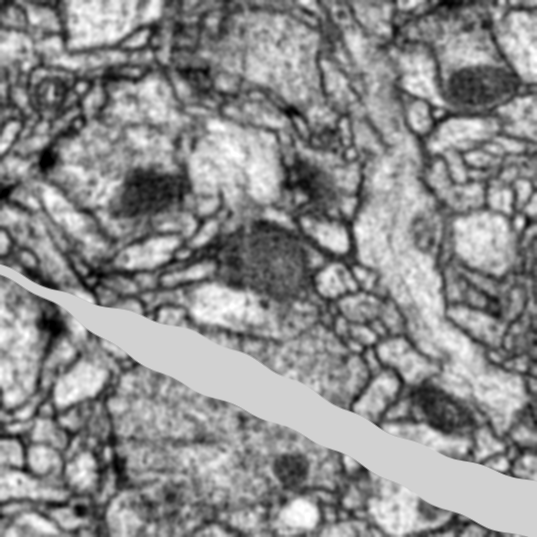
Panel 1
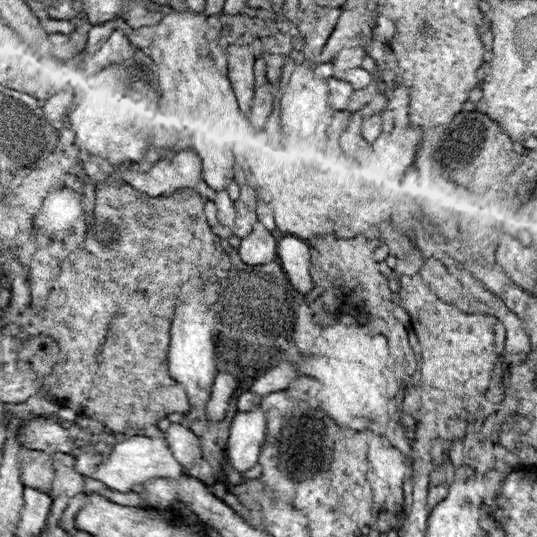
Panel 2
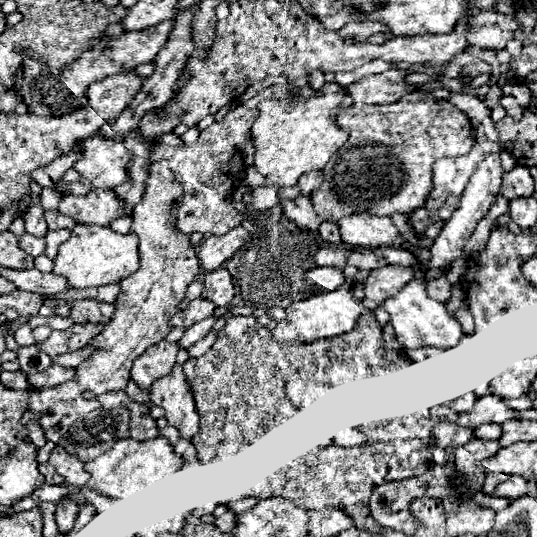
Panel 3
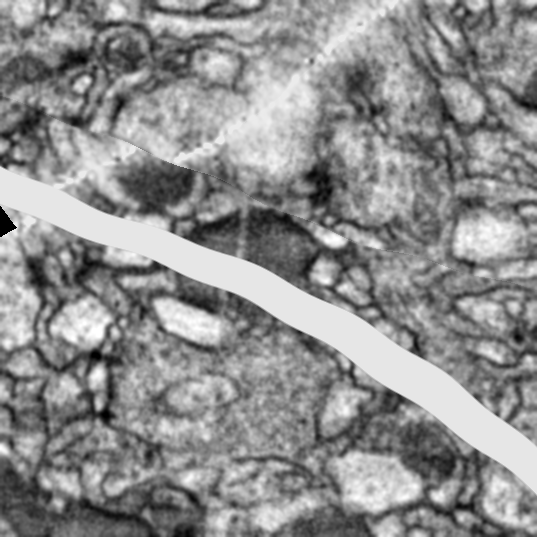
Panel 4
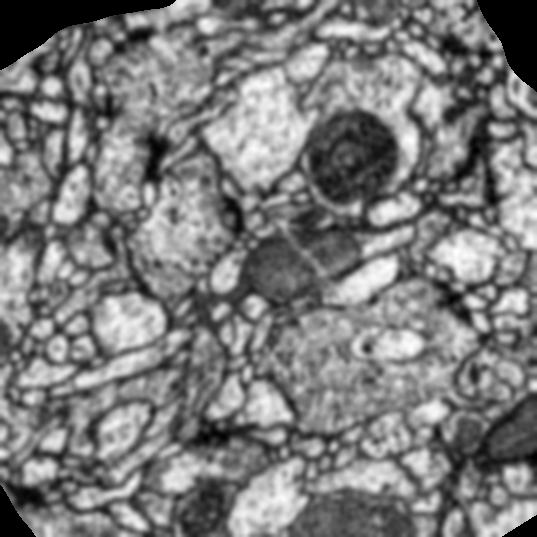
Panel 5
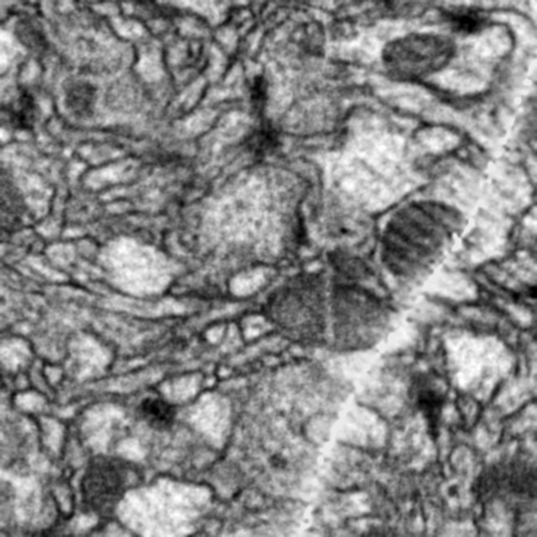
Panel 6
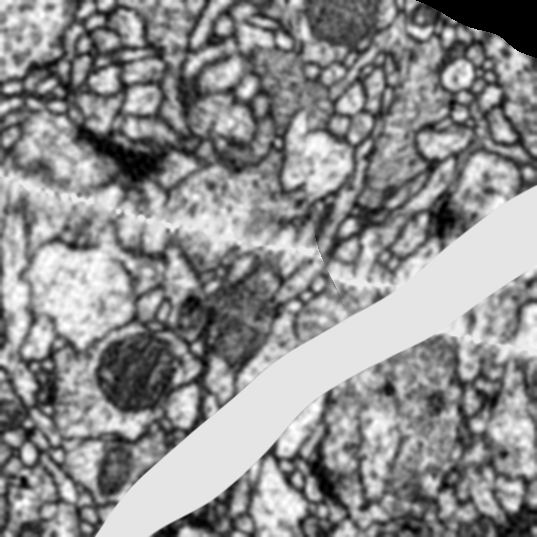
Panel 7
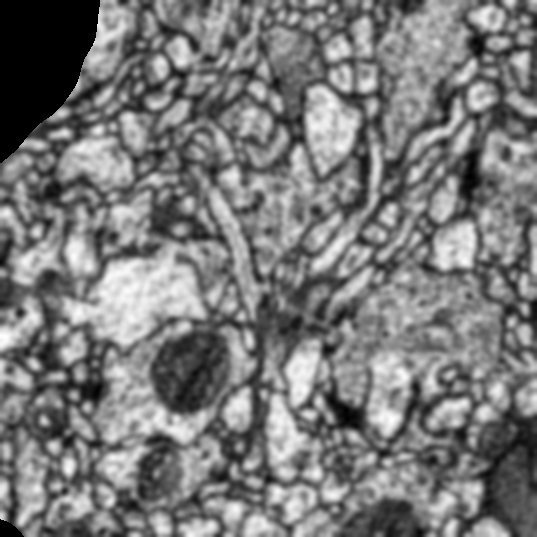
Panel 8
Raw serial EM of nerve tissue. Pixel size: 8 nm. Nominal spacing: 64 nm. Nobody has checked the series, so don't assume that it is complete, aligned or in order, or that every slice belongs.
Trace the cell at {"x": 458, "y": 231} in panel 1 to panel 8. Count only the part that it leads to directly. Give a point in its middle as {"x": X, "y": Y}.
{"x": 330, "y": 125}

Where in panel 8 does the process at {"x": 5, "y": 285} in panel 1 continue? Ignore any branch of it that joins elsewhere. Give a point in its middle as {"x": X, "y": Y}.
{"x": 246, "y": 526}

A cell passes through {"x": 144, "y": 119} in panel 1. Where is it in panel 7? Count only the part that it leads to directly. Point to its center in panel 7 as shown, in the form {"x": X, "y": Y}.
{"x": 38, "y": 341}

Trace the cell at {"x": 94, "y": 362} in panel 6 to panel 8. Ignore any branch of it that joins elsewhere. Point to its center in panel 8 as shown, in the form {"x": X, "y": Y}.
{"x": 482, "y": 95}

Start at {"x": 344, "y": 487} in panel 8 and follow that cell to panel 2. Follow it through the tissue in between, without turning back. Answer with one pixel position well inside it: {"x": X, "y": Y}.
{"x": 41, "y": 434}

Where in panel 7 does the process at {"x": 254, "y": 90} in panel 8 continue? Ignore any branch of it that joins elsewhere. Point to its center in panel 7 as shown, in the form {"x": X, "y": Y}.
{"x": 244, "y": 93}

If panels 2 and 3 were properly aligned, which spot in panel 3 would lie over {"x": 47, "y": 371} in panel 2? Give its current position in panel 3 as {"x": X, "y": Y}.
{"x": 404, "y": 489}

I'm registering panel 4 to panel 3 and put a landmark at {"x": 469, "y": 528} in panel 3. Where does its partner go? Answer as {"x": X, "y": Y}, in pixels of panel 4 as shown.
{"x": 55, "y": 481}

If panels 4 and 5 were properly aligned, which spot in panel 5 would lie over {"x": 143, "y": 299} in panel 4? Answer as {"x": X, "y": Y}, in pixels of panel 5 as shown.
{"x": 398, "y": 252}

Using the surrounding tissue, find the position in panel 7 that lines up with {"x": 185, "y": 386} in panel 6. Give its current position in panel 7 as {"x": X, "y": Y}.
{"x": 411, "y": 236}

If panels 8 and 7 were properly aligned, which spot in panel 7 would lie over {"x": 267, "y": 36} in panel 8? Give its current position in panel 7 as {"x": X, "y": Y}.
{"x": 256, "y": 47}

